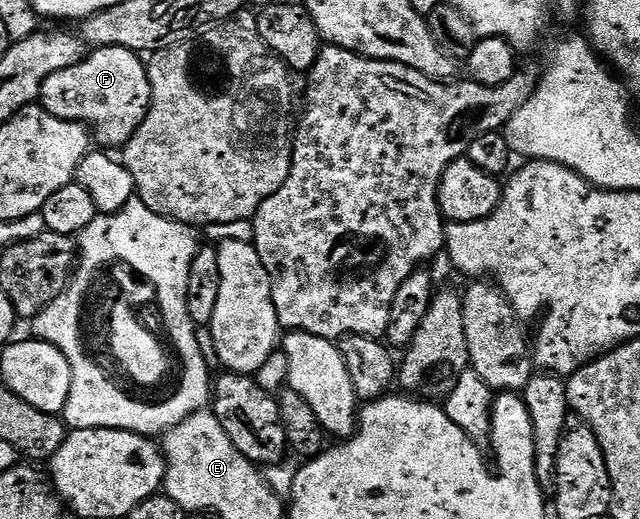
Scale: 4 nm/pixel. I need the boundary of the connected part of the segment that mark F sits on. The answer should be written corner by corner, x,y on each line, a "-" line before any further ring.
98,48
89,51
78,66
58,70
42,82
38,103
54,118
88,125
105,149
116,150
127,144
146,118
152,101
145,61
125,48

